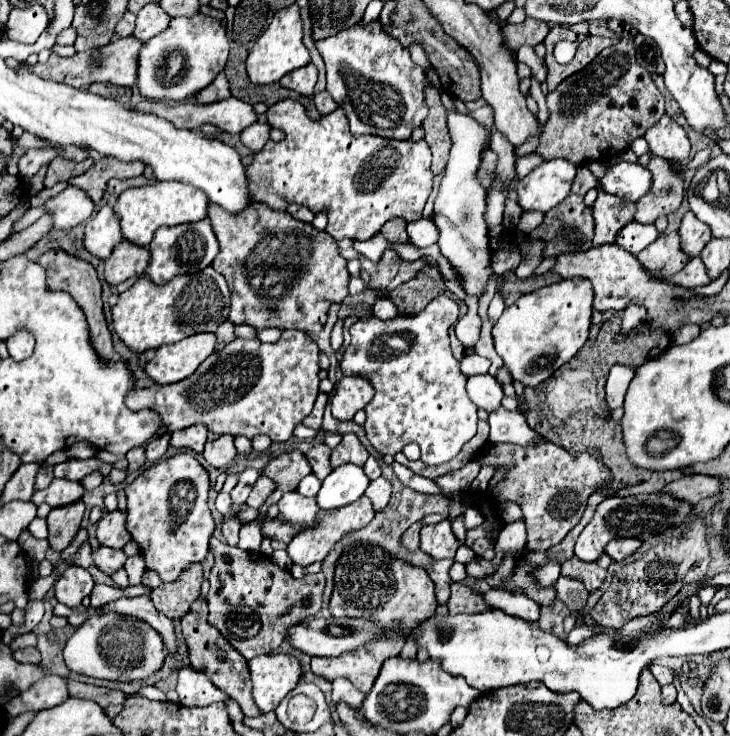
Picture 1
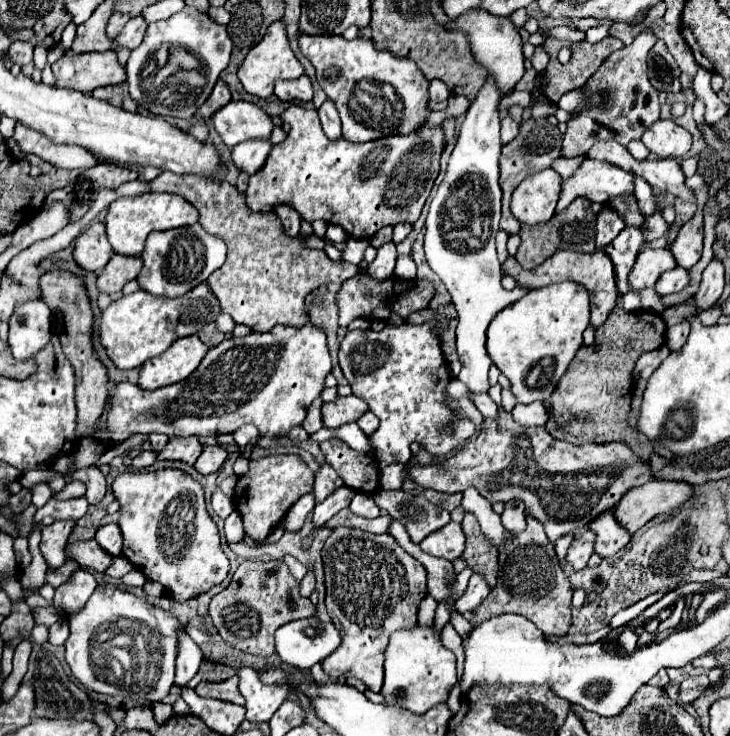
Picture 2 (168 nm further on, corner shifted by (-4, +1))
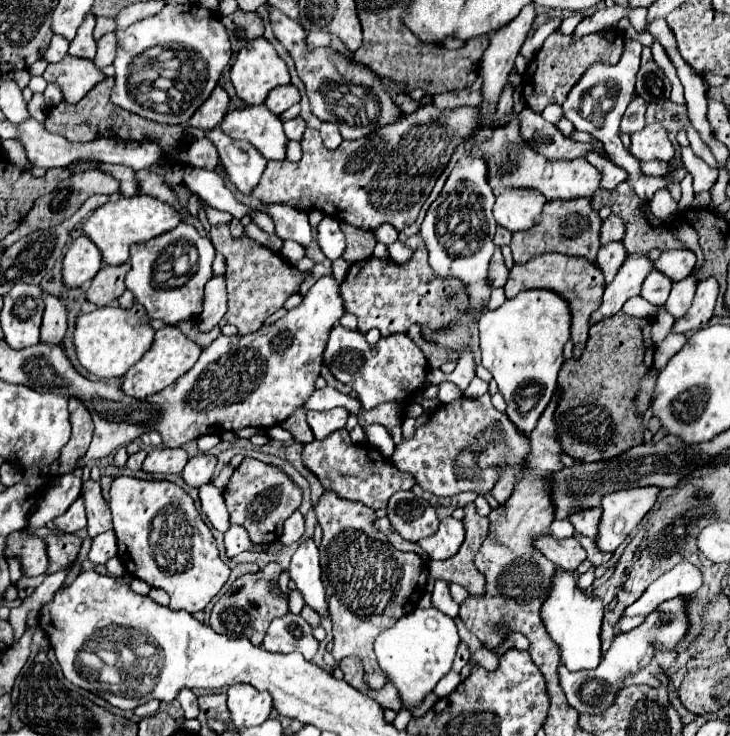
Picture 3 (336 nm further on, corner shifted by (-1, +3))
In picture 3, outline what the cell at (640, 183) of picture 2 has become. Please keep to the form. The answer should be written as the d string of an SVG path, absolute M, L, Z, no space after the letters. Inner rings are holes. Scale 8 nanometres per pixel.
M586 153L586 159L602 173L602 187L606 190L615 189L626 177L628 177L628 173L626 171L622 171L618 165L614 165L612 161L608 161L608 159L602 159L600 155L596 155L596 153Z

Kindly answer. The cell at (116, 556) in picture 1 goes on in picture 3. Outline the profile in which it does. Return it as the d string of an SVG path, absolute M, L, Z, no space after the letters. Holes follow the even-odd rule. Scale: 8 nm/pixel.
M48 535L46 545L48 545L46 549L50 559L48 573L56 573L62 569L68 569L68 565L76 561L78 551L82 547L82 539L78 535L62 535L62 537Z

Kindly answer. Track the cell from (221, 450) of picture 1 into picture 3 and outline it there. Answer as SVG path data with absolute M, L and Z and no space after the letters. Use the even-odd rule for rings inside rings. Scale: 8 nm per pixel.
M198 453L196 457L192 457L188 461L188 465L182 471L182 479L190 485L190 487L200 487L204 483L208 483L214 475L218 459L210 453Z

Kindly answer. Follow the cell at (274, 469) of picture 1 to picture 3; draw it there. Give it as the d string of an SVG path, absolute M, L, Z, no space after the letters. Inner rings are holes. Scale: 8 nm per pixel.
M246 457L230 477L230 483L224 489L224 499L230 523L244 525L254 543L266 543L280 539L284 521L300 507L302 489L280 467Z

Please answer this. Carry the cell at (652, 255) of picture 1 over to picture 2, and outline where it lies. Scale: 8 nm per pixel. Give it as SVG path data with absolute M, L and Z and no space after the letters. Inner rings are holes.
M643 247L629 273L629 289L641 291L641 289L653 287L659 275L669 269L675 269L675 259L669 249Z

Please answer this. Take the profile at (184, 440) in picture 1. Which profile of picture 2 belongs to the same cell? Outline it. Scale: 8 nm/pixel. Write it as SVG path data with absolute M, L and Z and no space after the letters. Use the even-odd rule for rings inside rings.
M197 437L189 439L169 439L169 443L163 447L163 451L157 453L159 461L183 461L193 465L197 457L201 455L203 447Z

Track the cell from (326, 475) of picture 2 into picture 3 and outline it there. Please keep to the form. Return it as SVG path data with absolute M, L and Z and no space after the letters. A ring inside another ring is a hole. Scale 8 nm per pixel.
M324 491L314 511L324 531L320 565L326 603L330 605L330 621L334 625L332 657L336 667L340 667L340 661L346 657L358 657L364 665L364 681L372 689L380 689L386 683L386 675L376 663L372 643L384 629L418 607L424 595L428 567L416 553L394 549L388 537L372 527L376 517L374 509L358 501L346 501L338 497L338 493Z

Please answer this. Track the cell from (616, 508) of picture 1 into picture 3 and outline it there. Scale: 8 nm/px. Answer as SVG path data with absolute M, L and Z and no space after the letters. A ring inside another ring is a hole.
M542 535L536 543L534 543L550 561L554 561L560 569L576 569L584 559L586 559L586 551L580 549L580 543L570 537L570 539L554 539L552 535Z

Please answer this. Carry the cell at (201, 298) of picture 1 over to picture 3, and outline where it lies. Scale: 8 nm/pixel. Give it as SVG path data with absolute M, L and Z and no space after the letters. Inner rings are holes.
M134 303L130 309L122 307L98 307L96 311L88 315L80 315L76 321L74 331L74 345L76 355L82 367L86 367L90 373L110 379L110 377L122 377L142 355L152 347L154 343L154 329L148 327L146 309L142 305Z

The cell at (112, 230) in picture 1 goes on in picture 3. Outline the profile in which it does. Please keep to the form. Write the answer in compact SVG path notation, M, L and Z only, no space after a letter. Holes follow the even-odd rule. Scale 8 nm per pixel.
M80 235L66 251L62 265L64 283L68 287L80 287L100 271L102 253L98 253L98 247L90 241L90 237Z

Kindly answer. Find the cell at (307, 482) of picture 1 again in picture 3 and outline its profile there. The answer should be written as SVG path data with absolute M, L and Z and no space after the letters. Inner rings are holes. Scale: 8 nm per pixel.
M296 509L296 511L290 515L290 519L286 519L280 541L282 541L284 545L294 543L294 541L298 541L298 539L302 537L302 533L304 533L304 515L300 513L300 509Z

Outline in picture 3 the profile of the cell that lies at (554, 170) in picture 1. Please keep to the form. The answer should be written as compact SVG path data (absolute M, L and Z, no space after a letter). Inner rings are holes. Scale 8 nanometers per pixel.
M506 189L496 197L494 219L508 231L524 231L540 221L546 199L534 189Z

